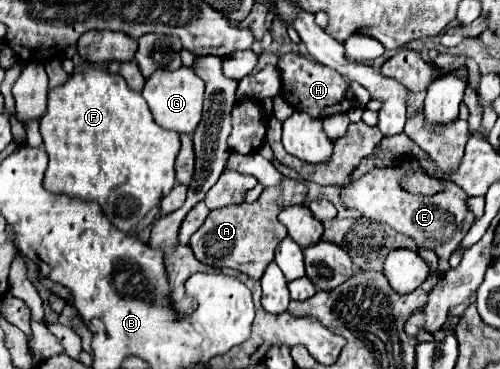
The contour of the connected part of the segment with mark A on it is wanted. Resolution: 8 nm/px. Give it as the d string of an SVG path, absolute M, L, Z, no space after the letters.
M284 178L278 186L264 188L262 196L256 202L244 202L242 206L228 206L226 210L212 210L206 222L192 234L190 248L194 256L206 266L214 268L234 268L248 274L254 280L260 280L266 266L274 260L274 252L280 240L286 238L284 226L278 222L282 208L292 204L302 204L306 198L306 186L298 180Z

